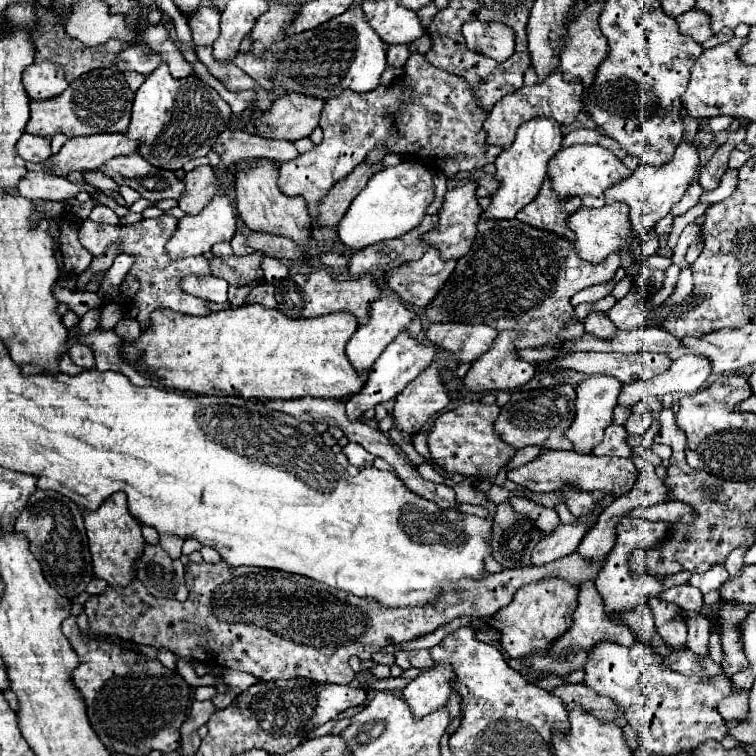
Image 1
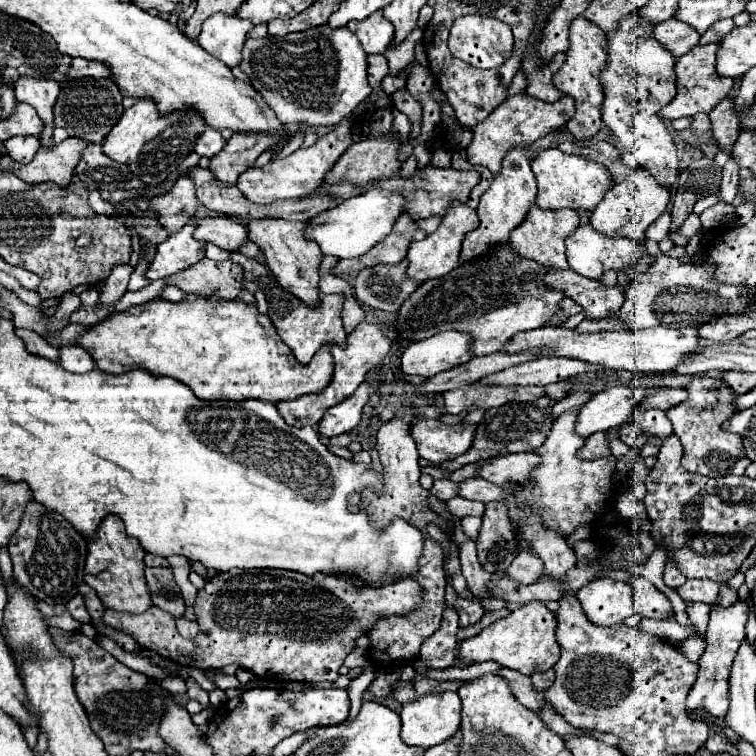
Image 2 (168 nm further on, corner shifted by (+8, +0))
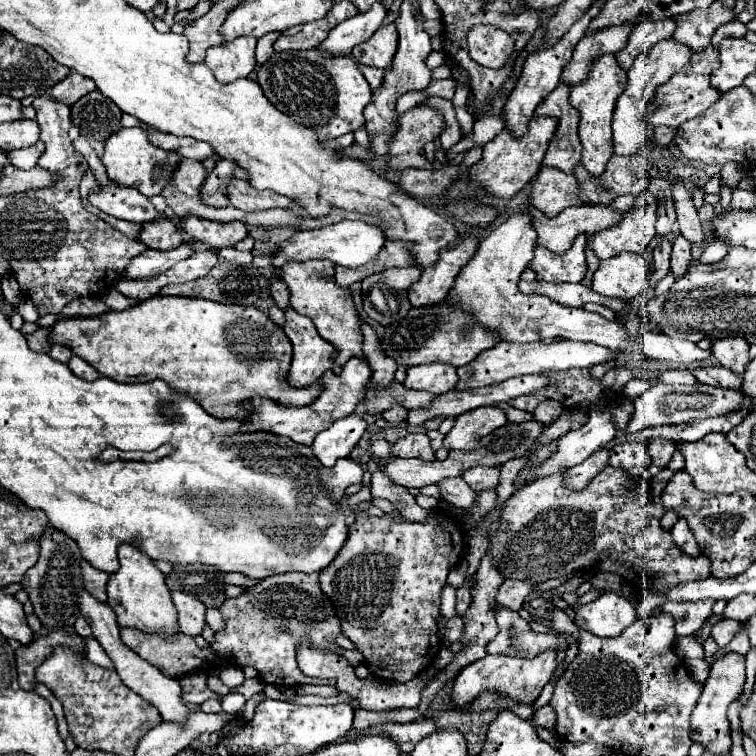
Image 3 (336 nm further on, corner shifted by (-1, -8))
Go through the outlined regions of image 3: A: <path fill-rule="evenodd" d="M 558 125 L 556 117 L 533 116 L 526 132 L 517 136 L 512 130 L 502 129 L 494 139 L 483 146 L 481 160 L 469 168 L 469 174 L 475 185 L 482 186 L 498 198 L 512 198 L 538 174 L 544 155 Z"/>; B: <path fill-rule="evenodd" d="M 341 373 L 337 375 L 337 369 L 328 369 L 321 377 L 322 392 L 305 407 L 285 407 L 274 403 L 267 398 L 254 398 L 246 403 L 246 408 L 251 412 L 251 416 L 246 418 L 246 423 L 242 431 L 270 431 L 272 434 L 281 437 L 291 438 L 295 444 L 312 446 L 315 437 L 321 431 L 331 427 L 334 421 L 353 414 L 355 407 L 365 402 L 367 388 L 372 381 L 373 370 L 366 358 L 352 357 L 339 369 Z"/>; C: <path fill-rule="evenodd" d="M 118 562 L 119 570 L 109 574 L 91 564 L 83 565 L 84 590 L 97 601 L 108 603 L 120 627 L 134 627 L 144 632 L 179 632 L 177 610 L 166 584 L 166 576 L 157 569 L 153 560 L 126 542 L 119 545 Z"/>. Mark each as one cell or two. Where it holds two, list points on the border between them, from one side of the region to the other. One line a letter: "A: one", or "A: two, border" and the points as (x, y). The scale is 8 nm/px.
A: one
B: one
C: two, border (108, 574), (105, 586), (106, 602)

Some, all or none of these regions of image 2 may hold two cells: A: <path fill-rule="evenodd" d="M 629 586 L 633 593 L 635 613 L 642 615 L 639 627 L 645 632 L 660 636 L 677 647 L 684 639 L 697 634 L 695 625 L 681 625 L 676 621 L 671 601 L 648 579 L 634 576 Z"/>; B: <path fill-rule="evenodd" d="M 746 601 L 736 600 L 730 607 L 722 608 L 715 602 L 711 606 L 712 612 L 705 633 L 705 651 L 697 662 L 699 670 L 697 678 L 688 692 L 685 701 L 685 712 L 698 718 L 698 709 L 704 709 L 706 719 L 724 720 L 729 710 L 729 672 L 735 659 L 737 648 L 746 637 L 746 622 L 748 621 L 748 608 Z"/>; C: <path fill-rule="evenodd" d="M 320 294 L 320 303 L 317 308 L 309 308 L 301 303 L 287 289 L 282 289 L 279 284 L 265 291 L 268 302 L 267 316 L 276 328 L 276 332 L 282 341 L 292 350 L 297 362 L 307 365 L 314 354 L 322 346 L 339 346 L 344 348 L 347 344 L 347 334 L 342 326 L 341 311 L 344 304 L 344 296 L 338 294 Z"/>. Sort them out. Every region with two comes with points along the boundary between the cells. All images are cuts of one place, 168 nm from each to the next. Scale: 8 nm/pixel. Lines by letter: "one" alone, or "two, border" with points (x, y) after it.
A: two, border (673, 617), (655, 619), (644, 616), (642, 618)
B: one
C: one

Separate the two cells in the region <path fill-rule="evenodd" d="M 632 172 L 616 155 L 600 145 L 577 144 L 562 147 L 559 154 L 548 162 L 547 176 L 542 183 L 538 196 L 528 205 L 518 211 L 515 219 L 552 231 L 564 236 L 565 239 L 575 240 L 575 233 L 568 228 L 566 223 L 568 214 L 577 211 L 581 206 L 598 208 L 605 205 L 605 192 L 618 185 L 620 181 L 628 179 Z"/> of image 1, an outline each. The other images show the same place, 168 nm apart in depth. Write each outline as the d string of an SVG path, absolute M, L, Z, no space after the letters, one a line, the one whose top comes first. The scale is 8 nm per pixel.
M592 144L563 146L559 154L550 159L547 168L547 176L550 176L552 187L559 197L578 196L583 206L591 208L605 205L605 192L628 179L632 172L608 149Z
M546 176L538 196L518 211L515 219L574 241L575 233L568 228L566 221L568 214L581 206L583 203L578 196L559 197L552 187L550 176Z

